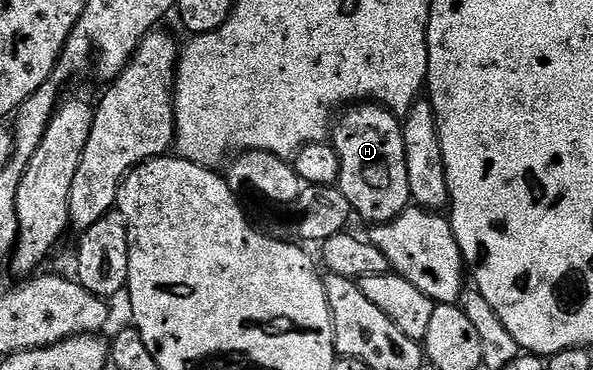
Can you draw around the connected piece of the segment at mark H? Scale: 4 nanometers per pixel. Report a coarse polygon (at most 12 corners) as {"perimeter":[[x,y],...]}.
{"perimeter":[[371,101],[331,124],[340,192],[375,225],[408,210],[404,129]]}

